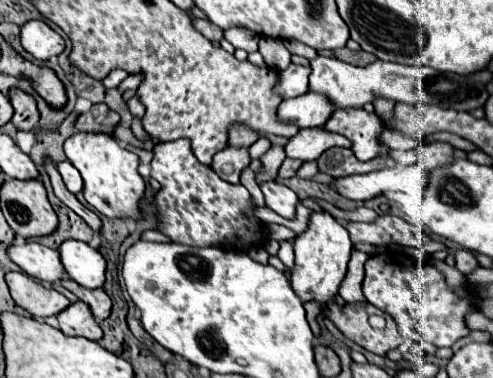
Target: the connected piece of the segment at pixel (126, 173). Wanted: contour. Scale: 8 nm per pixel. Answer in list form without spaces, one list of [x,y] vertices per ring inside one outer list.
[[[75,133],[65,141],[65,155],[67,161],[59,163],[57,171],[67,191],[77,195],[83,189],[85,201],[109,219],[143,219],[139,203],[145,195],[145,181],[137,173],[139,159],[135,153],[121,147],[115,137],[105,133]]]

